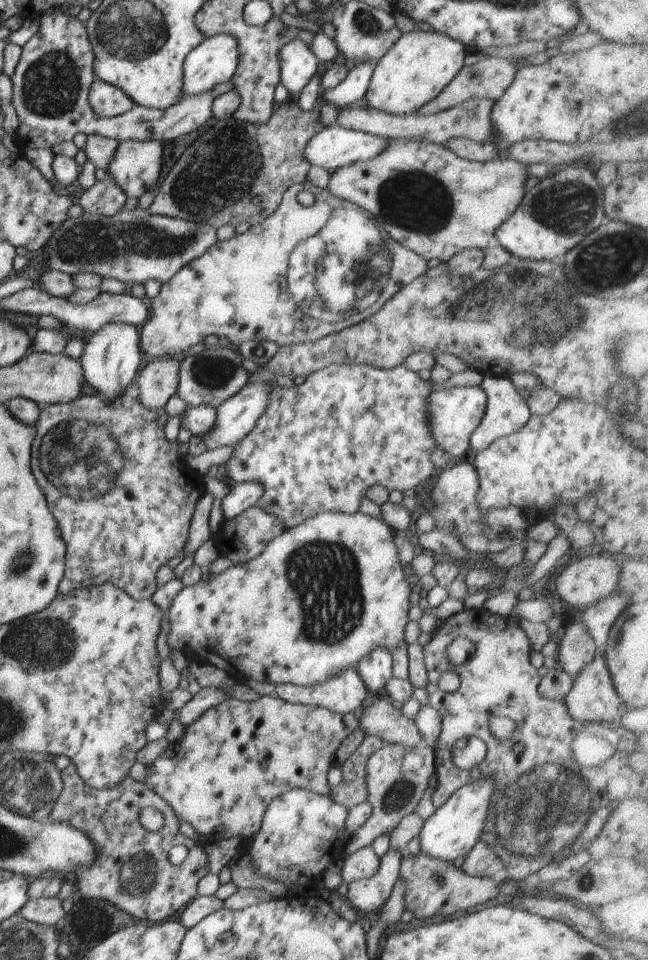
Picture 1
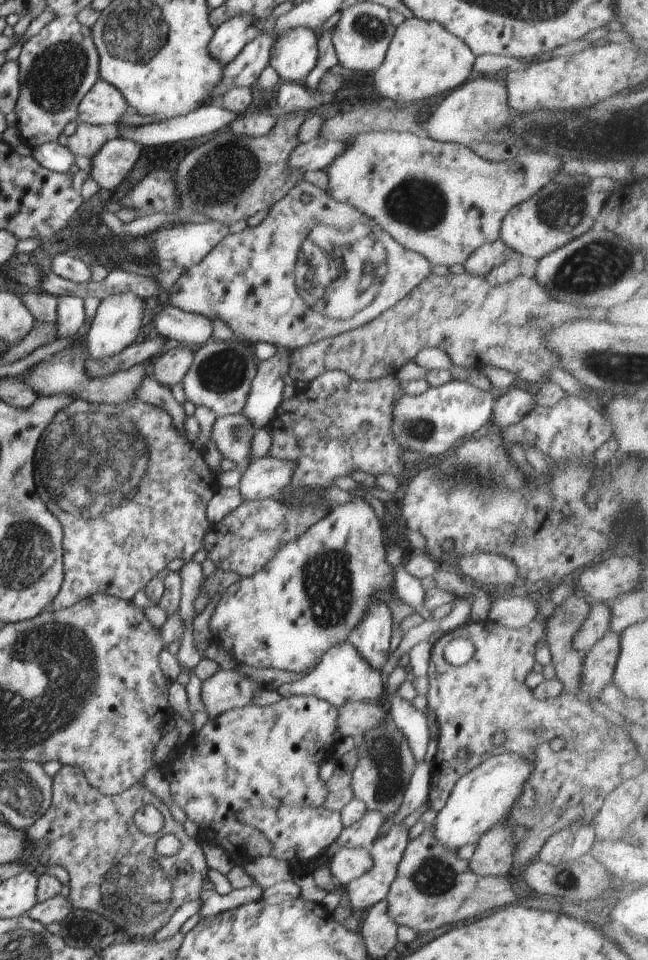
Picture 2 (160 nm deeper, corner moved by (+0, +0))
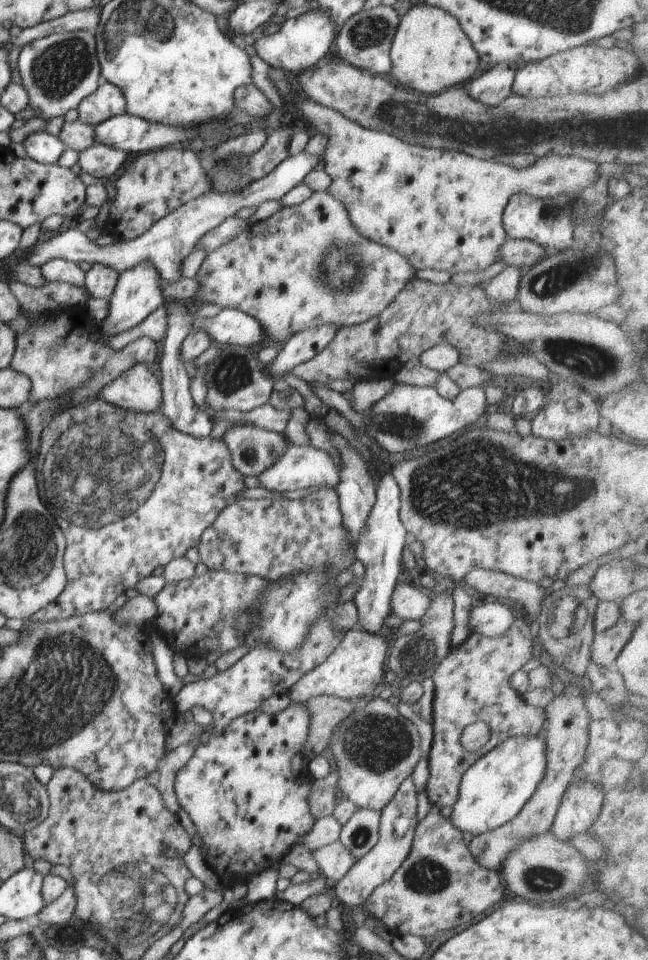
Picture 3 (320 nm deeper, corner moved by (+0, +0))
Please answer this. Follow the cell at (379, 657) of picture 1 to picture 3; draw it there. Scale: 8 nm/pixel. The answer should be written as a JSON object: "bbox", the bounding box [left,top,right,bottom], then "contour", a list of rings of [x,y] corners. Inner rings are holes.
{"bbox":[353,471,409,635],"contour":[[[391,471],[378,480],[375,495],[375,503],[368,513],[354,550],[355,558],[364,566],[364,576],[360,579],[360,589],[353,600],[358,609],[357,628],[371,633],[390,635],[394,628],[388,627],[385,622],[391,616],[391,596],[396,578],[404,567],[404,546],[409,536],[399,517],[401,490]]]}

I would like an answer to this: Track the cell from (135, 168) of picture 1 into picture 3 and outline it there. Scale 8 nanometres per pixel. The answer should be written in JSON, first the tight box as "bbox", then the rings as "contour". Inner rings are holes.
{"bbox":[78,143,129,182],"contour":[[[94,143],[83,151],[78,153],[78,164],[82,172],[102,178],[104,182],[118,172],[129,154],[113,146],[106,146],[100,143]]]}

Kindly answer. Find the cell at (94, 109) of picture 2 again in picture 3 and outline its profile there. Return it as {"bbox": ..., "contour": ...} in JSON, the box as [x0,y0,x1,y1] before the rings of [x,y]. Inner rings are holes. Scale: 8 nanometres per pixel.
{"bbox":[77,81,125,127],"contour":[[[105,81],[77,106],[79,119],[93,127],[113,116],[123,115],[125,108],[124,93],[117,86]]]}

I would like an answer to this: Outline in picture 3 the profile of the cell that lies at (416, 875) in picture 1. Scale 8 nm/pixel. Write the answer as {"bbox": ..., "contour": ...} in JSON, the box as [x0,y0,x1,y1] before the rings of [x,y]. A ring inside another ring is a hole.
{"bbox":[363,805,506,941],"contour":[[[432,805],[425,818],[415,828],[410,854],[400,868],[364,901],[363,906],[382,920],[395,936],[414,935],[430,941],[436,933],[449,928],[470,924],[482,912],[492,908],[506,895],[506,888],[499,872],[482,866],[462,839],[462,831],[452,824],[450,817],[440,814],[440,808]]]}

